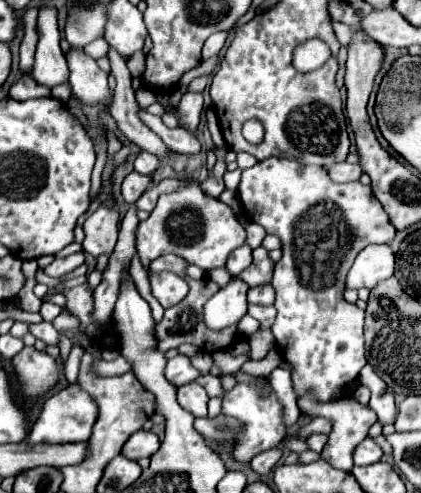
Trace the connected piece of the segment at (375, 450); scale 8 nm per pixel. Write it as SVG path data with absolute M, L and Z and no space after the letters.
M366 438L356 450L354 450L354 464L358 466L368 466L368 464L374 464L382 458L382 448L372 440L372 438Z

